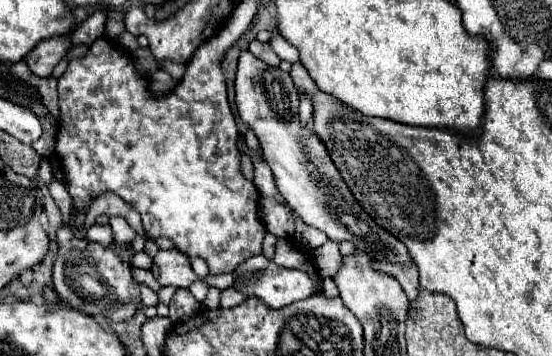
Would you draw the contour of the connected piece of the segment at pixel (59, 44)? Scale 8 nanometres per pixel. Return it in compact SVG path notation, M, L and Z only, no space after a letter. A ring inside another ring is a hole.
M52 36L34 46L34 50L26 56L26 62L36 76L50 76L52 68L66 56L70 50L70 36Z

